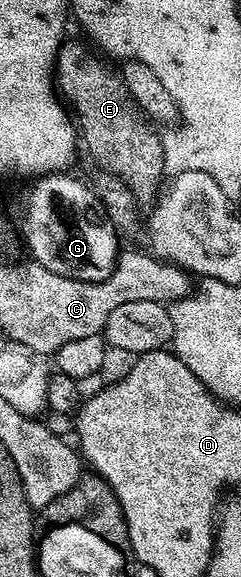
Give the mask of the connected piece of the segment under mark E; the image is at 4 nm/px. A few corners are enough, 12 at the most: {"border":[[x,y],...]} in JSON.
{"border":[[63,43],[56,84],[80,140],[136,192],[167,167],[121,71]]}

